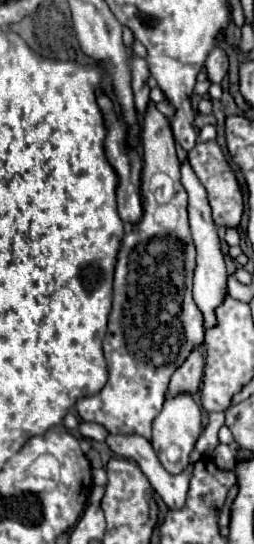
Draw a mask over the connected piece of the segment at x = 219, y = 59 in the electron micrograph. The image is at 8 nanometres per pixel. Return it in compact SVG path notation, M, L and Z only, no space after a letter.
M215 47L215 49L207 55L205 67L207 67L207 73L209 73L211 83L221 83L221 79L227 75L227 67L229 67L229 61L227 61L225 51L223 51L221 47Z

